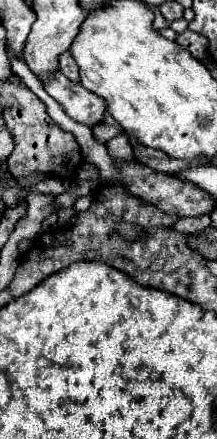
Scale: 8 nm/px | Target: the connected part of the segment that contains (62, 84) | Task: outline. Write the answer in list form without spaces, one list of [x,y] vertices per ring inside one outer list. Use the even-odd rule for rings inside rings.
[[[55,72],[53,78],[43,80],[43,88],[63,106],[65,114],[73,120],[87,126],[97,126],[103,122],[105,100],[93,96],[93,92],[81,88],[81,84],[69,82],[61,72]]]

